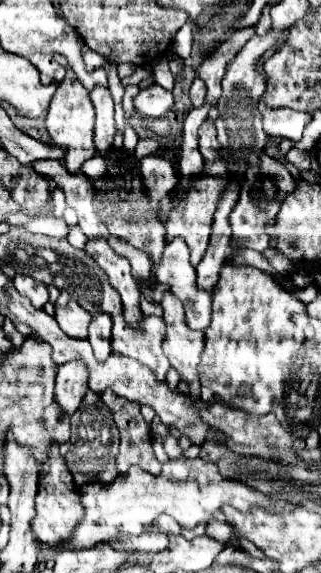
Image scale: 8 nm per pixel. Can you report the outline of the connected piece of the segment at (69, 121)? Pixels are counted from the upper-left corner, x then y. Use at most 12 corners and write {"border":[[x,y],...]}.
{"border":[[67,68],[47,110],[47,132],[77,174],[95,156],[95,108]]}

